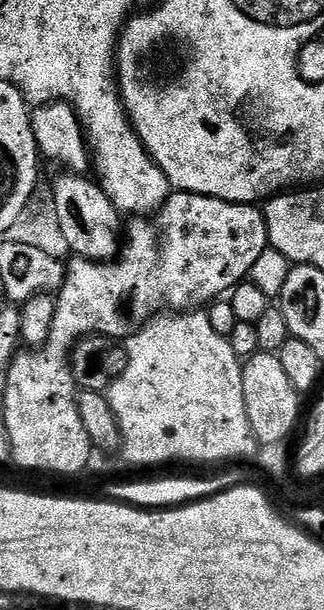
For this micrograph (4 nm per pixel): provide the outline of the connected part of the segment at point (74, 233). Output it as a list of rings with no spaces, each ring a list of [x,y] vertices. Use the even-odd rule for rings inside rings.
[[[70,171],[61,173],[53,183],[51,201],[57,209],[57,216],[65,235],[68,250],[76,257],[84,257],[90,261],[113,261],[121,252],[121,214],[115,204],[105,195],[105,191],[98,183],[87,175],[80,175]]]

